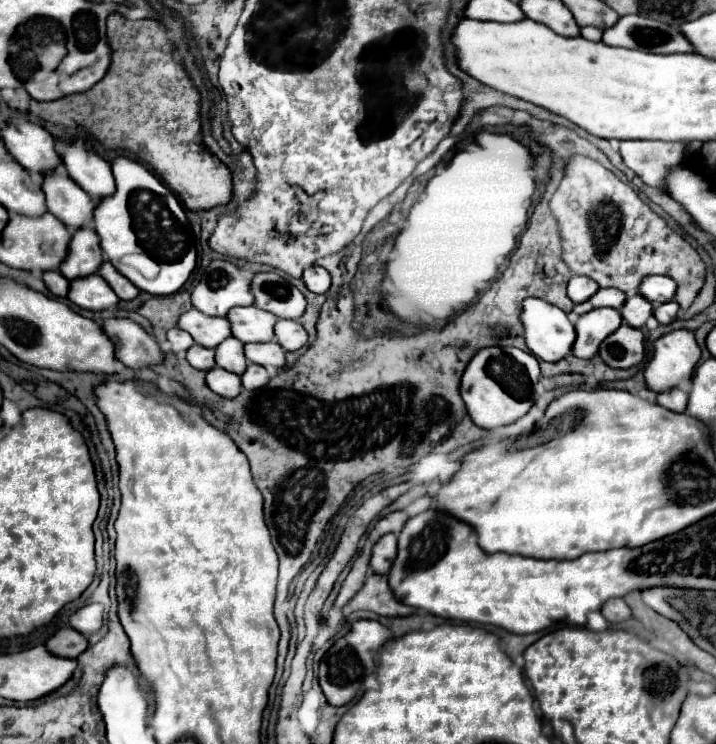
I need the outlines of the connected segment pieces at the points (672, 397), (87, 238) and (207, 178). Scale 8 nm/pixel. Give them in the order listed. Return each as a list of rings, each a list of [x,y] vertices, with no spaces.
[[[671,388],[671,390],[657,396],[657,404],[663,404],[665,408],[675,410],[675,412],[685,412],[685,408],[687,408],[687,392],[683,392],[681,388]]]
[[[79,228],[79,232],[71,232],[67,260],[63,260],[59,270],[67,280],[73,280],[79,276],[95,274],[99,270],[101,262],[103,262],[103,252],[101,252],[95,230]]]
[[[119,12],[107,18],[111,64],[103,80],[81,94],[55,102],[37,102],[17,92],[13,108],[41,120],[85,128],[113,150],[127,150],[147,164],[189,210],[207,210],[231,200],[231,172],[203,148],[199,136],[199,92],[175,60],[167,30],[155,20],[127,20]]]

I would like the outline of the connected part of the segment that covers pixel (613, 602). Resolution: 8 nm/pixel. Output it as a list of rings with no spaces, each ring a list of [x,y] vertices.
[[[611,598],[611,600],[607,600],[607,604],[603,604],[601,614],[609,622],[623,622],[623,620],[631,618],[631,608],[621,598]]]

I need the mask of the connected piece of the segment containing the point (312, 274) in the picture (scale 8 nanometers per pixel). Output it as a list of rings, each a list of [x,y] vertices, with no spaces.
[[[311,266],[303,272],[303,282],[305,286],[311,290],[311,292],[317,292],[317,294],[325,294],[331,286],[331,276],[325,268],[321,266]]]

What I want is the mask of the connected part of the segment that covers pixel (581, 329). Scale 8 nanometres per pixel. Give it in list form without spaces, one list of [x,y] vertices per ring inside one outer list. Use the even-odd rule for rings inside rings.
[[[595,308],[577,318],[577,340],[573,344],[573,356],[593,358],[601,342],[621,326],[621,312],[615,308]]]

